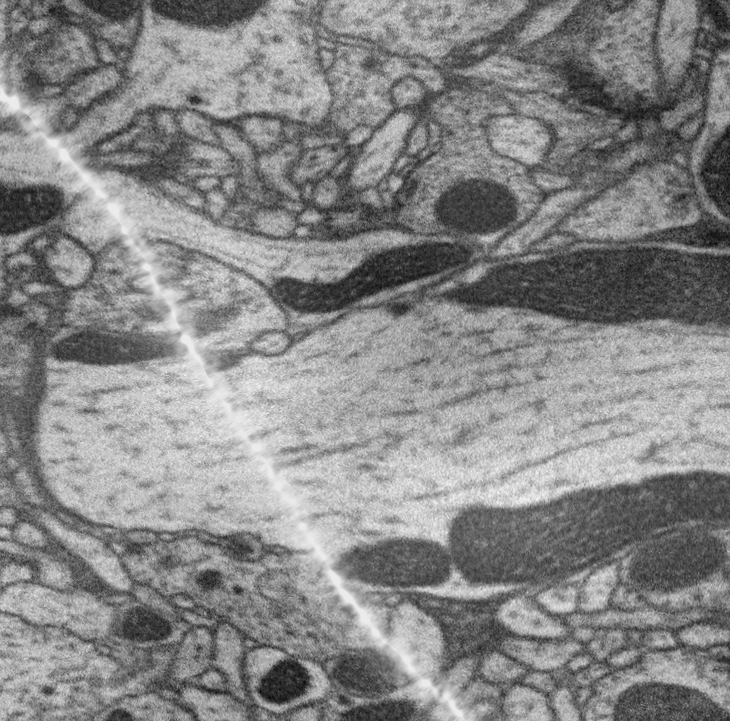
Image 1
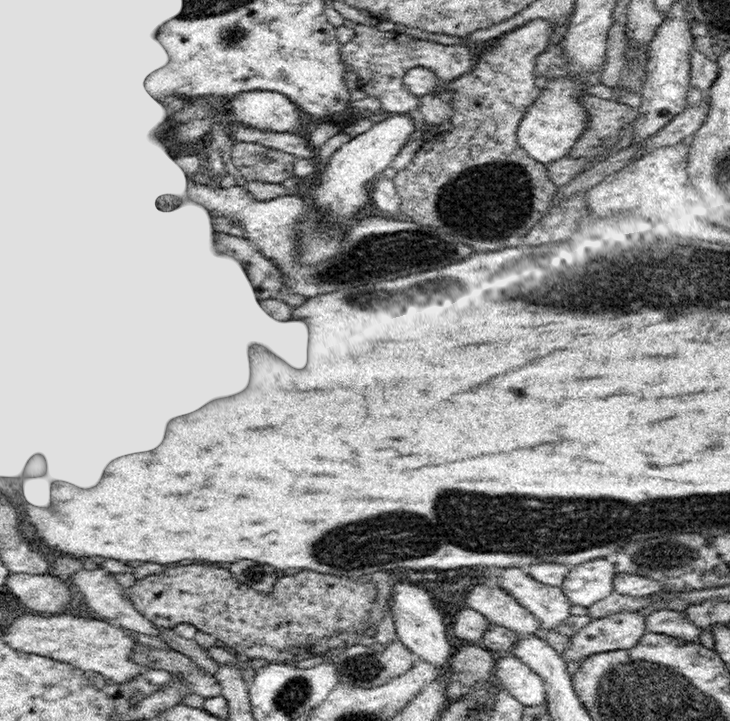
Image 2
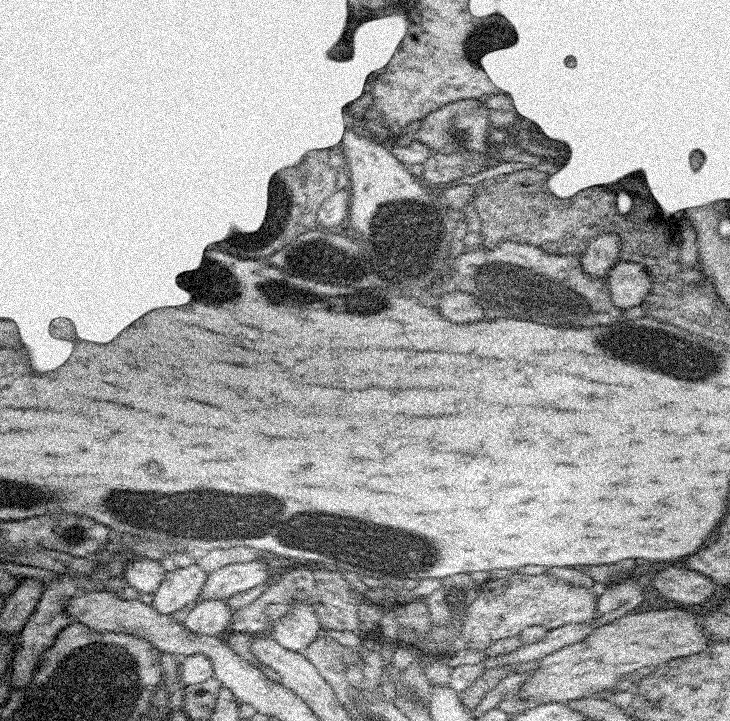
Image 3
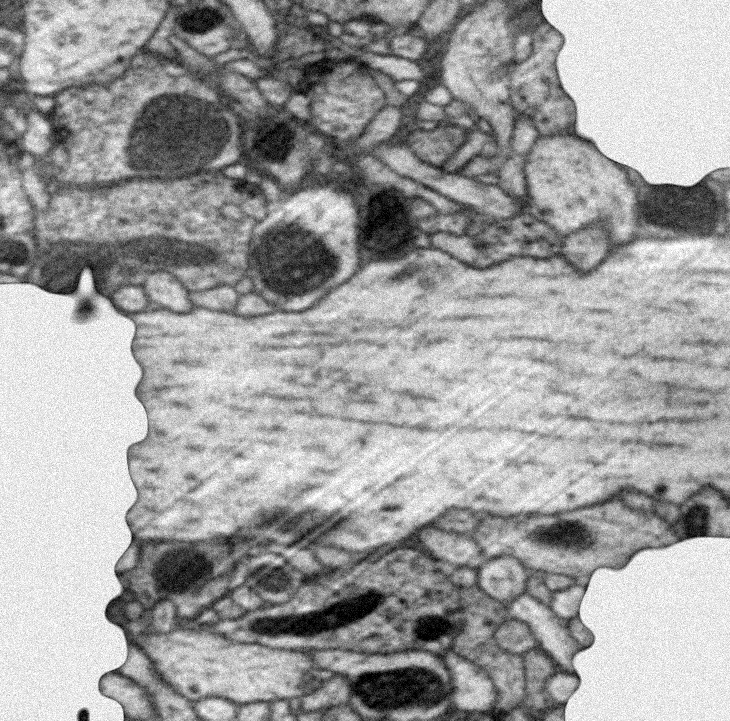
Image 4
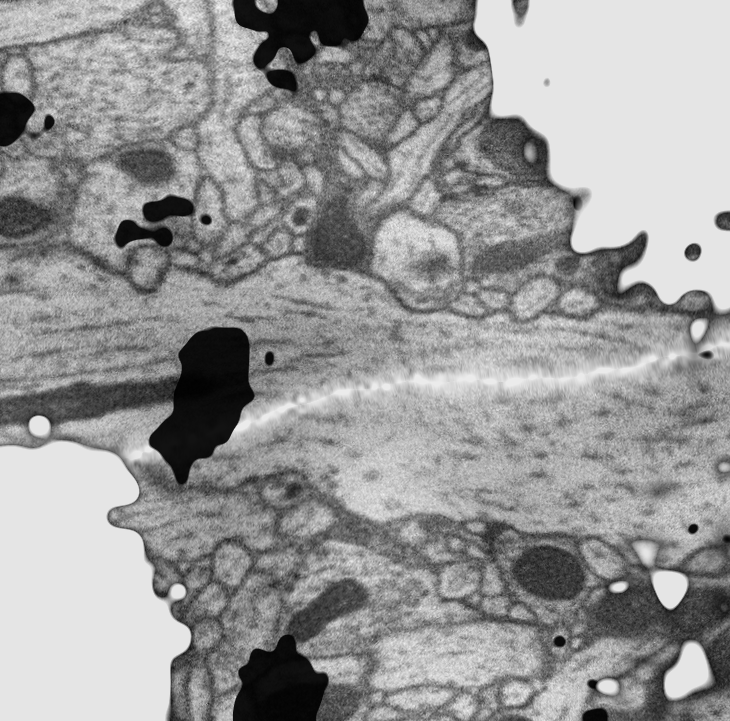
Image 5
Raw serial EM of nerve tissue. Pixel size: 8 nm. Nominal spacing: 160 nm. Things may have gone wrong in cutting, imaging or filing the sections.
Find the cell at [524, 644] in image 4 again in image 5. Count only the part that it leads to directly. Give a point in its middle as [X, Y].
[206, 635]

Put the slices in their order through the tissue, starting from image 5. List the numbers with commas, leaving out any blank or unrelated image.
5, 4, 3, 2, 1

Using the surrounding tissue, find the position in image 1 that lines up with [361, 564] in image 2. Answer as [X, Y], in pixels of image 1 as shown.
[369, 581]

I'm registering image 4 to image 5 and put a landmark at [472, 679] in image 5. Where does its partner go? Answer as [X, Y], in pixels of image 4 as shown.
[259, 689]

